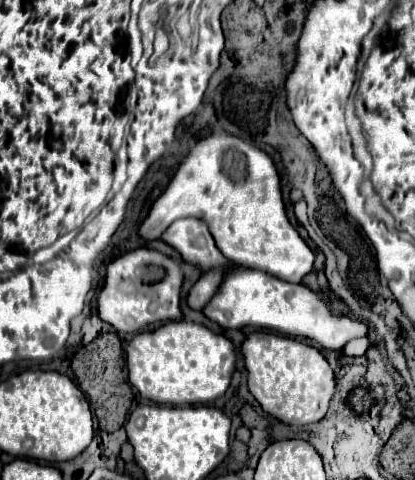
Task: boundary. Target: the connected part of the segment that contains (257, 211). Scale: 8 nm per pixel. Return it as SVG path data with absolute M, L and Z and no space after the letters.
M212 133L208 137L202 137L186 153L176 175L170 179L168 187L152 203L148 217L138 227L138 235L144 241L160 239L160 235L166 231L166 227L172 221L184 219L184 217L196 217L196 219L206 221L216 241L216 247L232 263L238 263L250 269L260 269L288 283L300 283L302 277L310 273L312 269L312 253L308 251L306 243L302 241L302 237L296 233L296 229L290 225L286 217L286 209L282 203L282 191L280 191L280 175L276 171L276 165L264 151L255 147L250 141L242 141L236 135Z

